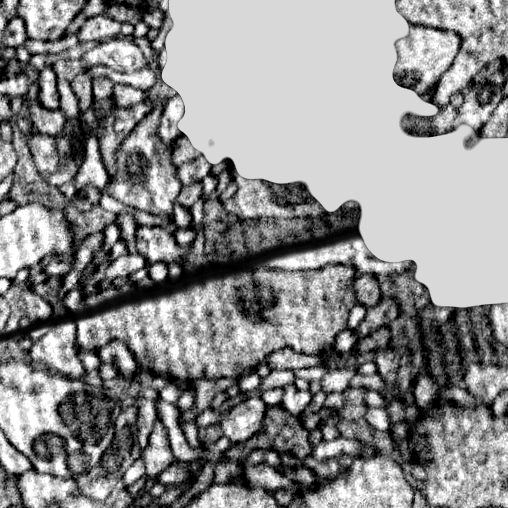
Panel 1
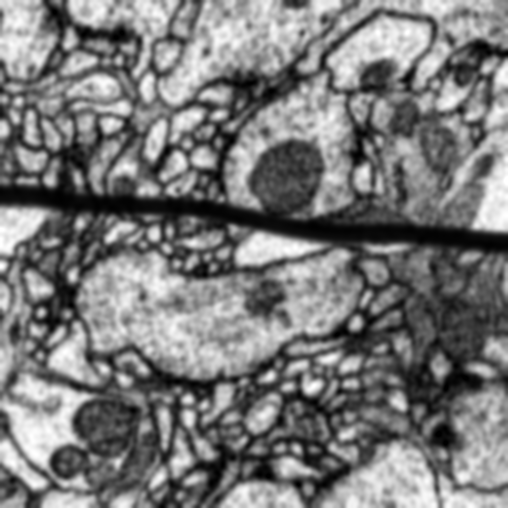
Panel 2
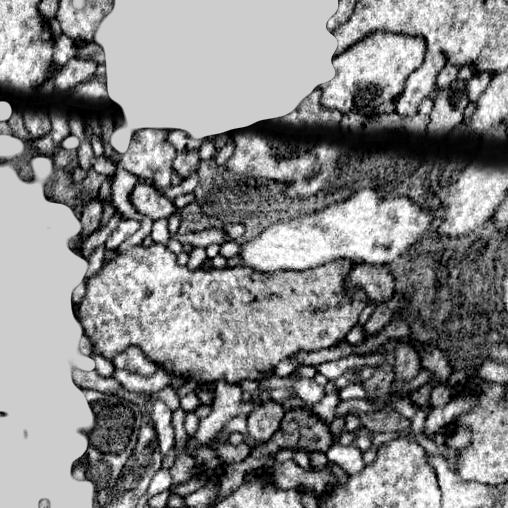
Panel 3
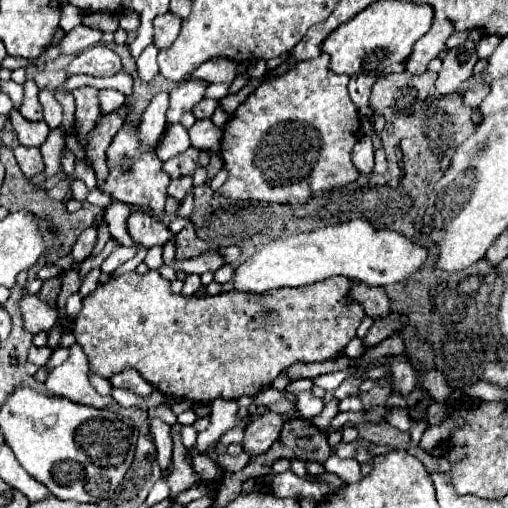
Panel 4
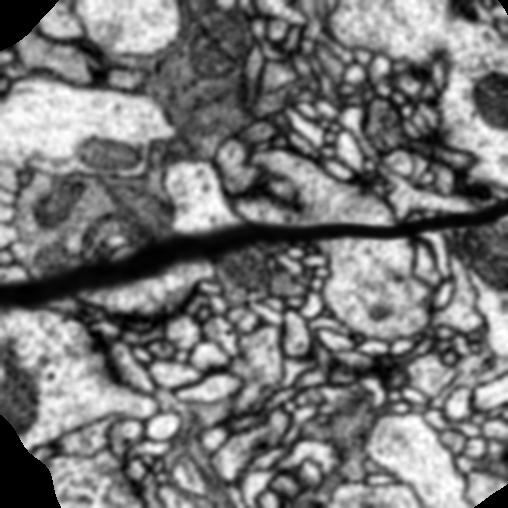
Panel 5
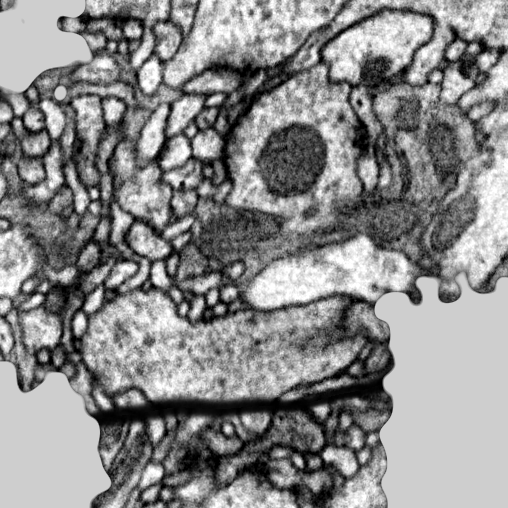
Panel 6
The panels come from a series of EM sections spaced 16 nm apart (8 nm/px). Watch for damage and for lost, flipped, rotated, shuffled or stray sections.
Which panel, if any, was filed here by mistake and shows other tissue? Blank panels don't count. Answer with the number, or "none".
none

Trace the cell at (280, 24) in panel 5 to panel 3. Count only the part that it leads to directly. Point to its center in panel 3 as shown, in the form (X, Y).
(442, 395)

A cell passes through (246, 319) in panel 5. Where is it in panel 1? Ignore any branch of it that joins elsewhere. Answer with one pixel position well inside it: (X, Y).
(188, 196)

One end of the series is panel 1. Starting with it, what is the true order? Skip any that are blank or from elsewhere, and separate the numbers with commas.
1, 2, 4, 3, 6, 5

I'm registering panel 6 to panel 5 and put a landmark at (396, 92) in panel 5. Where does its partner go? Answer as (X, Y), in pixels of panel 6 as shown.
(319, 466)

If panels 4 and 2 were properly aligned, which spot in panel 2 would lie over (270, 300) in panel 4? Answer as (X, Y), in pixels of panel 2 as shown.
(270, 276)

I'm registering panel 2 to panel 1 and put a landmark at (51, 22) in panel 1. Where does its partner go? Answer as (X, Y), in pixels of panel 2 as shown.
(29, 61)

